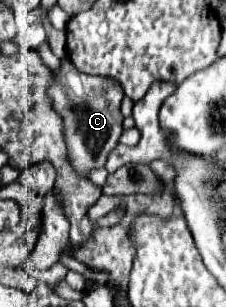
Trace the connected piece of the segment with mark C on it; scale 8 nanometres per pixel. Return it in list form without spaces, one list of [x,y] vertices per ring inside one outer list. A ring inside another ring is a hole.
[[[69,60],[61,62],[61,70],[55,72],[55,80],[49,88],[49,96],[57,106],[57,112],[65,118],[67,138],[69,138],[69,158],[73,168],[85,176],[91,168],[103,168],[109,150],[119,144],[123,134],[123,114],[121,114],[121,86],[103,76],[87,76],[79,72]]]

